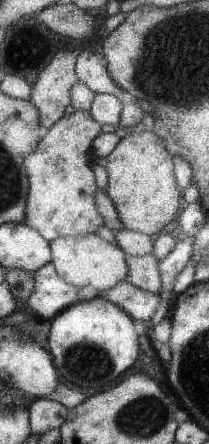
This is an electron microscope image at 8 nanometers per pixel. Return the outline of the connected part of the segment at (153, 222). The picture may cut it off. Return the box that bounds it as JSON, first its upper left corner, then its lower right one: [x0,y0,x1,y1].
[107,130,180,237]

